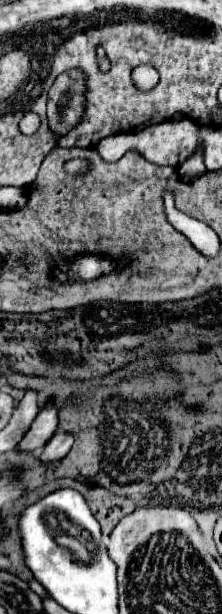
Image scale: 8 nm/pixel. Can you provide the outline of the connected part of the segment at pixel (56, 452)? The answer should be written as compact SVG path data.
M57 432L43 448L43 454L39 456L41 464L55 464L55 462L61 462L63 456L67 456L67 452L71 450L73 446L73 436L67 434L67 432Z

